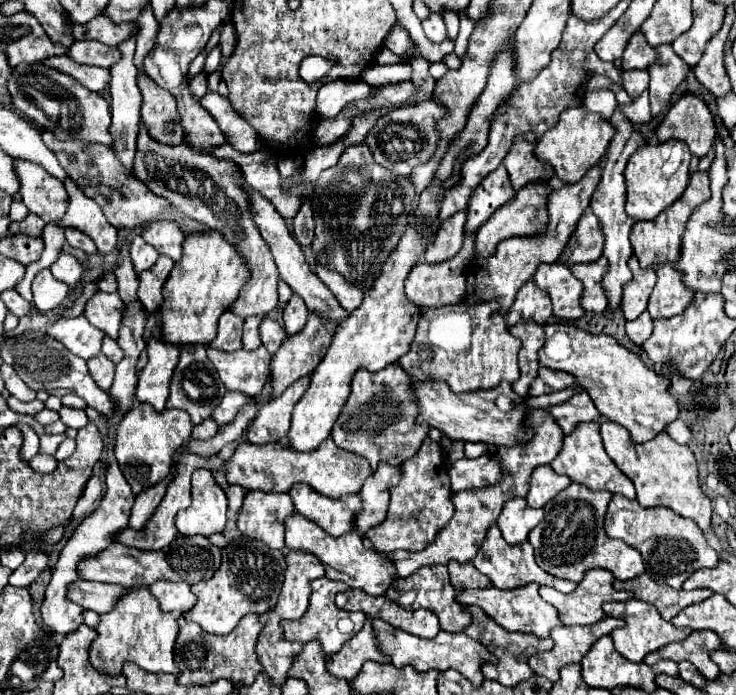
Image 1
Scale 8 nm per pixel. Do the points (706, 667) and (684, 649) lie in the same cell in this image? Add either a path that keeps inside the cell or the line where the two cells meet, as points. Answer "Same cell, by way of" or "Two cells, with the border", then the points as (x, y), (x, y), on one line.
Same cell, by way of (699, 652)

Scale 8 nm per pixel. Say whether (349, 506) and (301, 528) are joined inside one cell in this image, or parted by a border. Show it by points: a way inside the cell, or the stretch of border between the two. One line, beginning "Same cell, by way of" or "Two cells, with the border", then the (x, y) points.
Two cells, with the border (296, 512), (319, 525), (321, 529), (324, 529), (333, 537), (341, 537), (341, 535), (346, 535), (354, 530)

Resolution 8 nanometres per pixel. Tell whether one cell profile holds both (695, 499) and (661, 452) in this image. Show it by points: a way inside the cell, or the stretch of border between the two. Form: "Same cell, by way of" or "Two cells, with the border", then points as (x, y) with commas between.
Same cell, by way of (683, 477)

